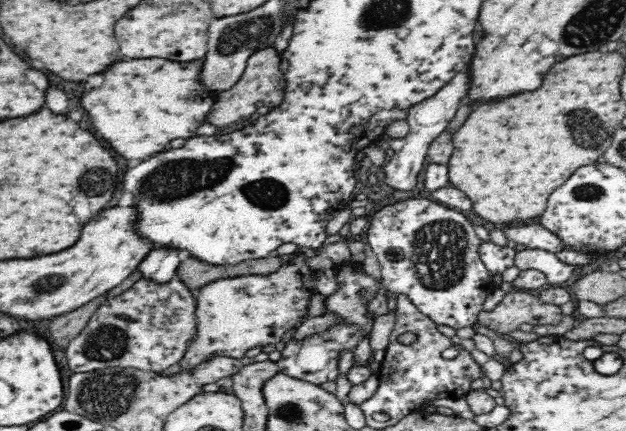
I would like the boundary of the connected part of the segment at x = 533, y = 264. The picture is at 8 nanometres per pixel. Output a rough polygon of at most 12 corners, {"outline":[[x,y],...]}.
{"outline":[[526,249],[515,253],[520,270],[544,273],[546,287],[570,279],[573,265],[557,254]]}

